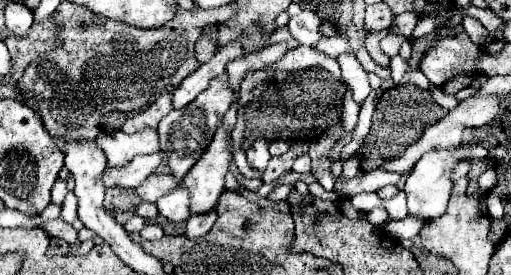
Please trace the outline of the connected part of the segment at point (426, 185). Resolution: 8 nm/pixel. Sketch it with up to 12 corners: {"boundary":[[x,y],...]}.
{"boundary":[[481,144],[431,150],[405,182],[409,214],[445,212],[455,166],[485,158]]}

